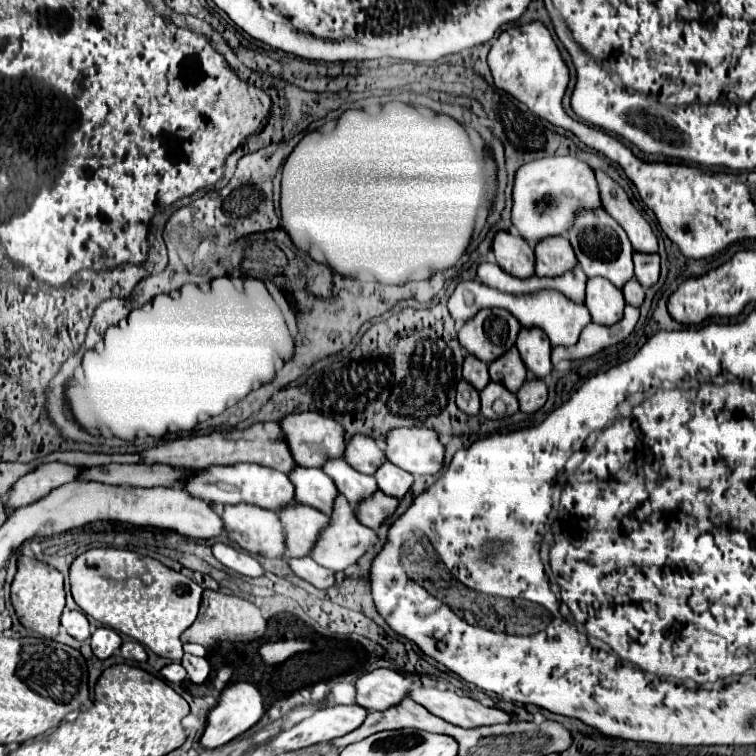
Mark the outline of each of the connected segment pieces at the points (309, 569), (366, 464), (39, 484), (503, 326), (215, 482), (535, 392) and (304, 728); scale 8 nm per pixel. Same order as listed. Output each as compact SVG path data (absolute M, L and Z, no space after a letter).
M284 556L284 560L290 564L290 568L294 570L296 576L304 578L306 582L314 584L320 590L328 590L336 582L334 570L328 570L328 568L316 564L310 556L308 558L290 558L290 556Z
M356 434L348 442L346 462L362 474L374 474L386 462L386 454L382 448L378 448L378 444L372 438Z
M64 462L40 464L36 470L28 472L24 478L20 478L20 482L16 482L16 486L12 486L12 490L8 492L4 502L10 510L34 504L36 500L44 498L54 488L76 480L80 476L80 470L84 470L84 468L64 464Z
M480 310L480 314L476 314L476 318L472 318L472 322L466 322L460 328L458 340L466 348L468 354L490 364L514 346L520 328L522 328L520 322L516 322L516 318L512 314L508 314L506 310Z
M236 464L236 466L210 466L202 470L198 476L190 478L190 484L184 490L192 496L198 496L206 502L220 502L220 504L256 504L280 512L288 504L294 504L294 486L288 476L280 470L258 466L258 464Z
M530 378L516 394L516 398L520 402L520 410L524 414L538 412L546 402L546 394L548 394L546 384L542 380L538 380L538 378Z
M338 704L338 706L322 708L322 710L316 710L312 716L304 718L302 722L298 722L296 726L292 726L290 730L278 732L274 738L270 738L264 744L264 748L298 750L298 748L312 746L316 742L328 742L328 740L334 740L336 736L356 730L360 722L366 720L366 716L368 716L368 710L356 704L348 704L348 706Z

